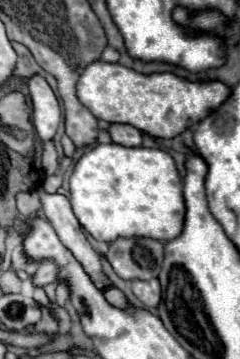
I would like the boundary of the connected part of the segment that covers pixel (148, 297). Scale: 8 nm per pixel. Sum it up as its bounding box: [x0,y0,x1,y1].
[131,279,161,309]

